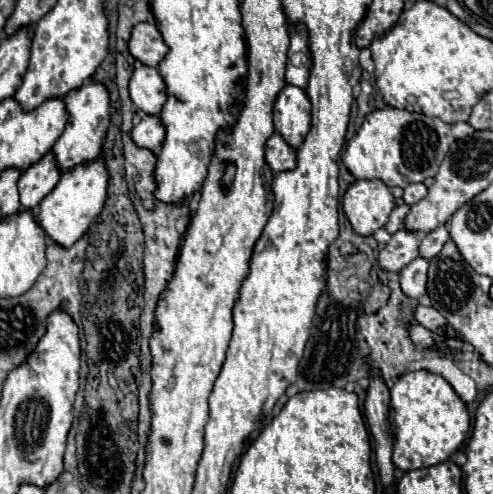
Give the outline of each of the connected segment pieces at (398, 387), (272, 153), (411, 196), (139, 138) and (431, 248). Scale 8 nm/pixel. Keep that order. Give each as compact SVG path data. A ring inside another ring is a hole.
M410 371L390 389L390 429L394 435L392 461L400 471L438 465L464 443L470 431L470 415L448 381L428 371Z
M274 133L266 143L266 163L272 169L272 173L280 173L296 167L294 149L288 147L278 133Z
M412 183L404 189L404 201L406 205L418 203L422 197L426 197L426 185L424 183Z
M144 115L132 129L132 141L138 147L146 147L154 151L164 141L164 125L156 115Z
M438 227L438 229L430 231L430 233L426 233L422 237L422 243L420 243L420 257L424 257L424 259L436 257L440 253L440 249L444 247L444 243L448 241L448 237L450 235L448 235L448 231L444 227Z

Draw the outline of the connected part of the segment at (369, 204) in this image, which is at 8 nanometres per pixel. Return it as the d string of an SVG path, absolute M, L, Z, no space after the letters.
M380 179L354 181L342 197L342 209L358 235L372 235L384 227L394 205L390 189Z

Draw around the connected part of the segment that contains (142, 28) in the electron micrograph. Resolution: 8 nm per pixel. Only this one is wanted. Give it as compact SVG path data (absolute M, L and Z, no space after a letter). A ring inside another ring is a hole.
M148 21L138 23L132 29L128 49L130 49L132 57L136 57L144 65L152 65L152 67L156 67L160 63L160 59L168 53L168 47L162 41L158 27L154 23L148 23Z

